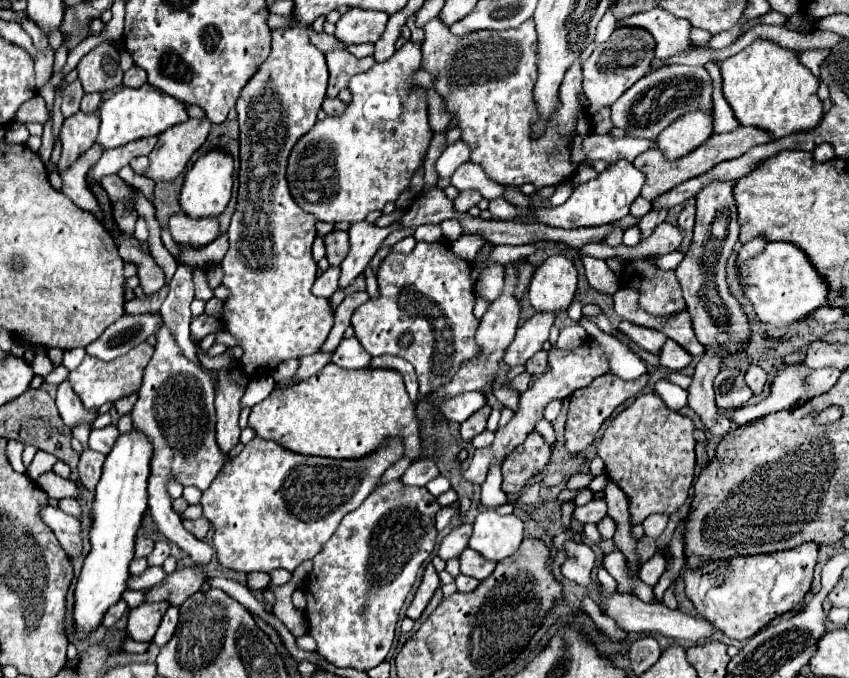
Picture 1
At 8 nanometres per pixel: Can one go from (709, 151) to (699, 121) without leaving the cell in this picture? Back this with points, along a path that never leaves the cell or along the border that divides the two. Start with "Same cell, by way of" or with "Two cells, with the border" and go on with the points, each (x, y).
Two cells, with the border (656, 144), (670, 160), (675, 160), (693, 152), (714, 133)

